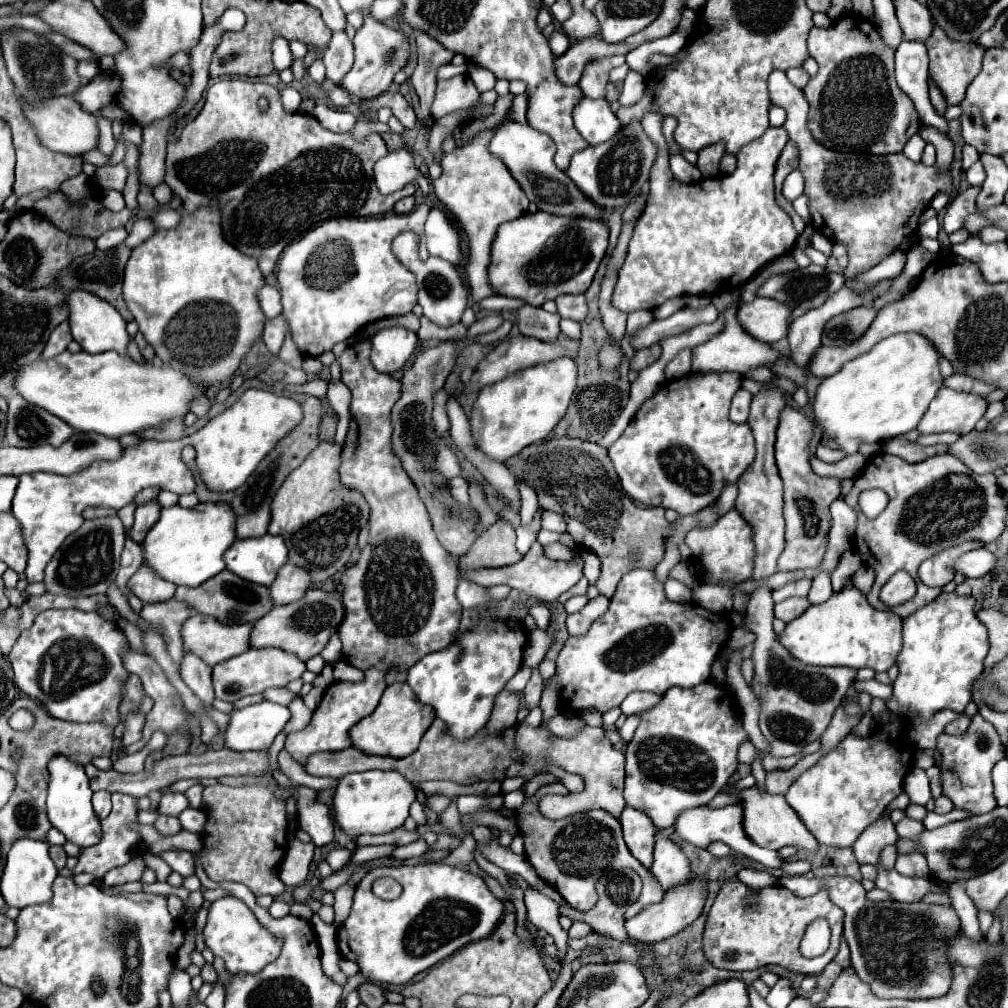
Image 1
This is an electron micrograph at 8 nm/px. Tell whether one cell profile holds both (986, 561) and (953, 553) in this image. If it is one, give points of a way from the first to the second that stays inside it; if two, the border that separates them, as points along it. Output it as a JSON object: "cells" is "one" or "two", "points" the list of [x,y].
{"cells":"two","points":[[955,573],[953,572],[953,566],[955,566],[956,561],[962,555],[965,555],[966,553],[973,551],[974,549],[985,547]]}

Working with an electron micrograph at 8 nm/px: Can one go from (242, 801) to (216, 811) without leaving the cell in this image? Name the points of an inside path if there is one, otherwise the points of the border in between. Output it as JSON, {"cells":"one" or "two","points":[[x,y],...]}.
{"cells":"one","points":[[227,802]]}

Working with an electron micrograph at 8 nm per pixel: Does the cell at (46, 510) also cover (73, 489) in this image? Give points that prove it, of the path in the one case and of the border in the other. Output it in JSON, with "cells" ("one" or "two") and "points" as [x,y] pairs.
{"cells":"one","points":[[72,487]]}

